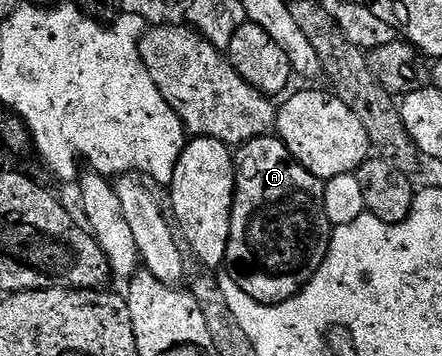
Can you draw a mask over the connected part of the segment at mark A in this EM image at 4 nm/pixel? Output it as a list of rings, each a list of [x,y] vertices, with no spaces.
[[[271,134],[259,135],[257,139],[239,144],[234,162],[236,192],[232,198],[230,237],[224,258],[227,278],[232,280],[233,288],[252,299],[253,304],[284,303],[312,280],[328,252],[332,227],[324,212],[324,183],[289,153],[279,137]]]

